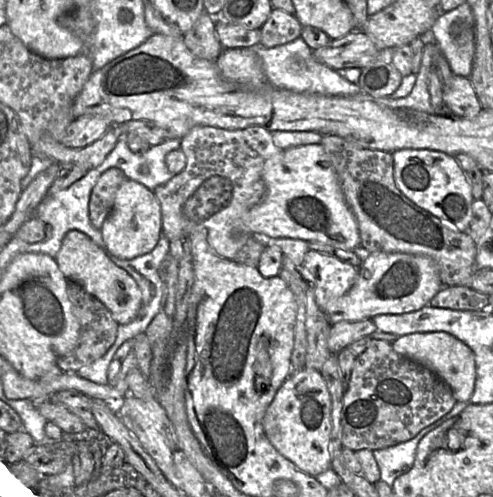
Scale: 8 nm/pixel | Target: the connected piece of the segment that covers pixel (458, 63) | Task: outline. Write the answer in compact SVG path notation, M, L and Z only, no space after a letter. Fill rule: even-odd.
M468 3L444 12L435 22L431 31L439 51L448 61L452 73L469 78L475 52L474 18ZM454 24L467 24L467 39L455 38L452 35Z

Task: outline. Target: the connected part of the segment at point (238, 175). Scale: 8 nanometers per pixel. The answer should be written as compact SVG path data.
M195 126L183 138L179 148L186 156L186 166L164 185L153 192L161 208L162 235L169 241L179 236L190 236L196 231L206 233L207 242L213 251L228 260L246 244L250 234L243 216L250 208L260 203L266 193L262 173L265 163L282 149L277 147L272 132L260 126L240 130L226 130L212 126Z

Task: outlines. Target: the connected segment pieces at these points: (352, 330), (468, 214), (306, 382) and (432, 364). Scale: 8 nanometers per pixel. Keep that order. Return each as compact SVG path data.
M372 320L339 322L330 328L327 345L332 354L338 354L353 342L377 332Z
M428 149L392 152L397 188L415 205L439 218L459 232L468 232L473 216L471 186L455 156Z
M304 368L290 375L267 407L263 429L273 447L301 471L315 477L331 468L331 396L321 372Z
M446 332L413 333L399 337L391 343L398 354L432 371L452 390L457 402L468 401L476 382L475 354L464 342Z

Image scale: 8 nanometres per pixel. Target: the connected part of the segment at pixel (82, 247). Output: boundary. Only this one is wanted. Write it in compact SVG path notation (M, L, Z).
M70 230L63 238L55 261L63 275L79 283L89 294L102 302L118 325L128 324L137 316L142 293L136 281L127 271L117 266L105 248L98 246L79 230Z

